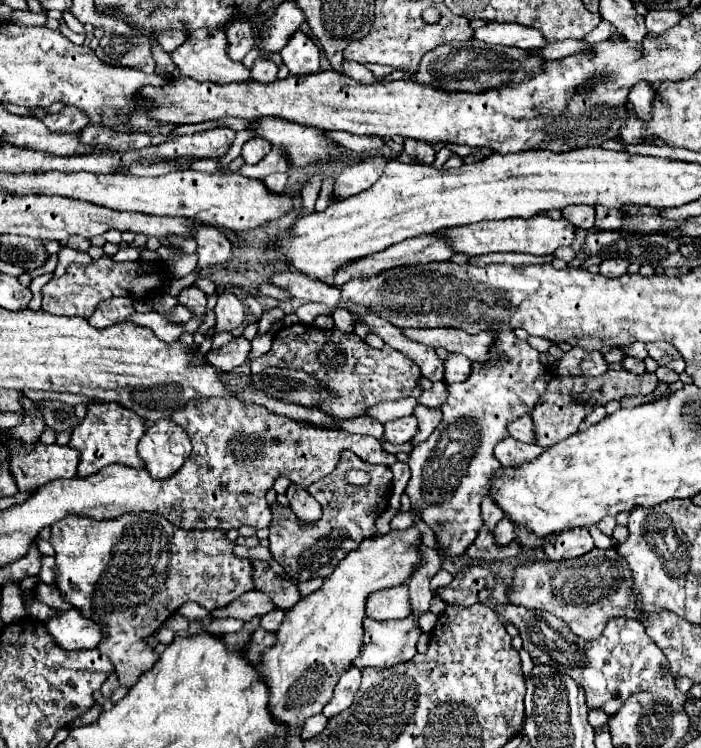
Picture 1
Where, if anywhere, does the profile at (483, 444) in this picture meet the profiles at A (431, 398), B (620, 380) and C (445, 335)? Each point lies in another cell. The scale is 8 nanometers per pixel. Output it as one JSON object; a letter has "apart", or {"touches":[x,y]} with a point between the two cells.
{"A":{"touches":[446,396]},"B":{"touches":[541,395]},"C":{"touches":[489,352]}}

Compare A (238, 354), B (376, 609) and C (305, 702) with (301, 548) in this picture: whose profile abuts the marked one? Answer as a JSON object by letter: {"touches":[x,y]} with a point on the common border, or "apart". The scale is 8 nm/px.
{"A":"apart","B":"apart","C":{"touches":[348,553]}}

